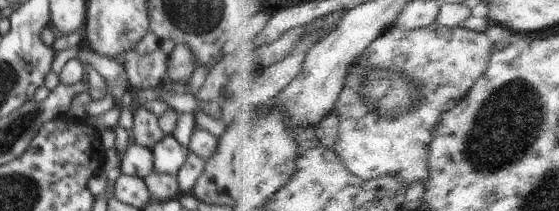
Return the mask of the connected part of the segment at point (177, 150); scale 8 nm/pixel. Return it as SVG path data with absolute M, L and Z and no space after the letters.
M165 135L153 148L153 166L156 173L176 175L186 161L189 149L172 135Z

